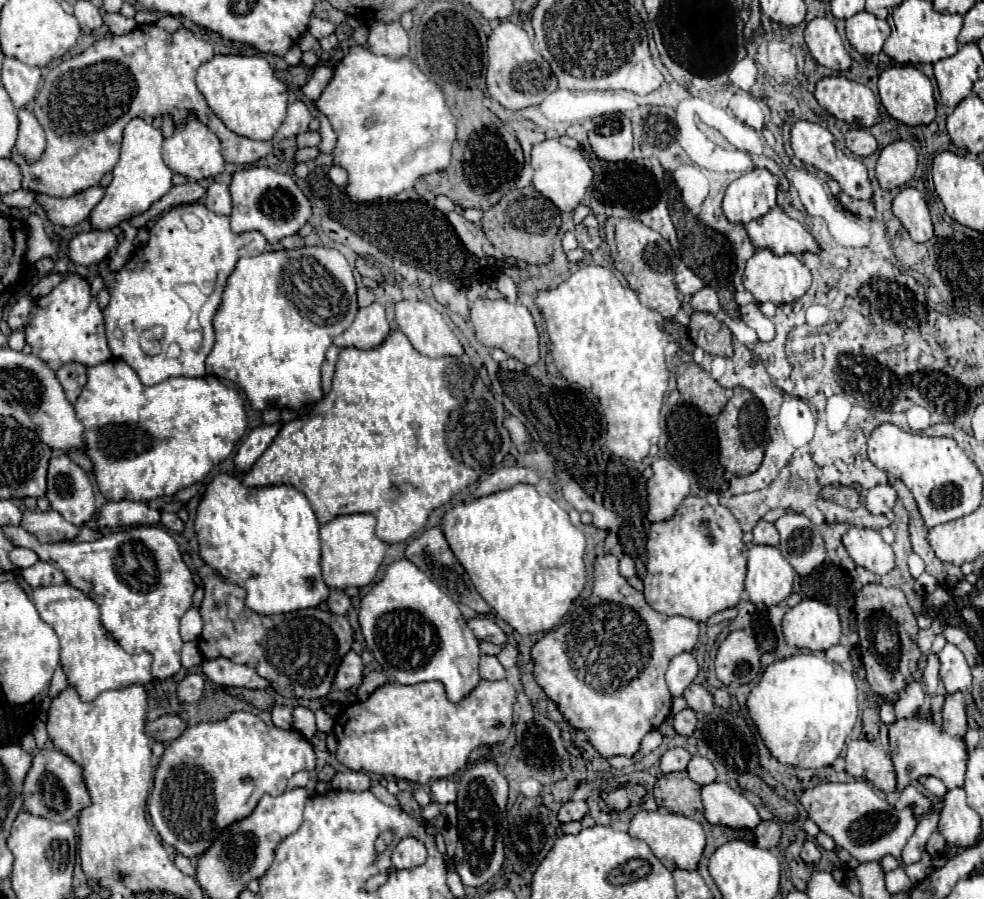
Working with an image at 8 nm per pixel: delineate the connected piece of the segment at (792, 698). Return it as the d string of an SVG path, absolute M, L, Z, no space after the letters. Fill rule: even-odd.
M798 654L784 660L778 660L766 668L758 686L748 696L750 716L754 718L760 736L772 756L782 764L800 766L800 768L822 768L830 766L842 752L846 738L850 736L856 718L858 718L858 690L854 676L842 666L824 658L824 654Z

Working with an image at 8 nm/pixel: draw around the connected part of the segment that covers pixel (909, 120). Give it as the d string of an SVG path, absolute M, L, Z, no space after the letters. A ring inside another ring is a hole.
M896 64L892 68L886 68L878 80L878 92L884 108L898 122L904 122L908 126L920 126L920 124L930 124L936 118L936 100L934 100L932 82L916 66Z

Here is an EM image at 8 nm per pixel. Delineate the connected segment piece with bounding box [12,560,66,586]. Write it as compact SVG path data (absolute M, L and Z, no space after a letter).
M38 560L32 568L26 568L26 570L14 568L12 572L14 572L16 578L26 580L30 586L32 584L62 584L62 582L66 582L64 572L58 570L56 566L50 566L44 560Z

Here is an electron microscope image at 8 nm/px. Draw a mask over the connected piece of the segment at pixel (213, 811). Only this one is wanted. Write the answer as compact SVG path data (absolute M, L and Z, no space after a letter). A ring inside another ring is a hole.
M232 712L226 720L214 724L188 726L180 738L168 744L160 758L154 790L148 800L152 824L168 846L194 860L212 846L224 828L242 818L248 818L264 794L282 794L286 790L288 778L294 772L314 770L314 764L314 750L300 732L268 726L252 712Z

